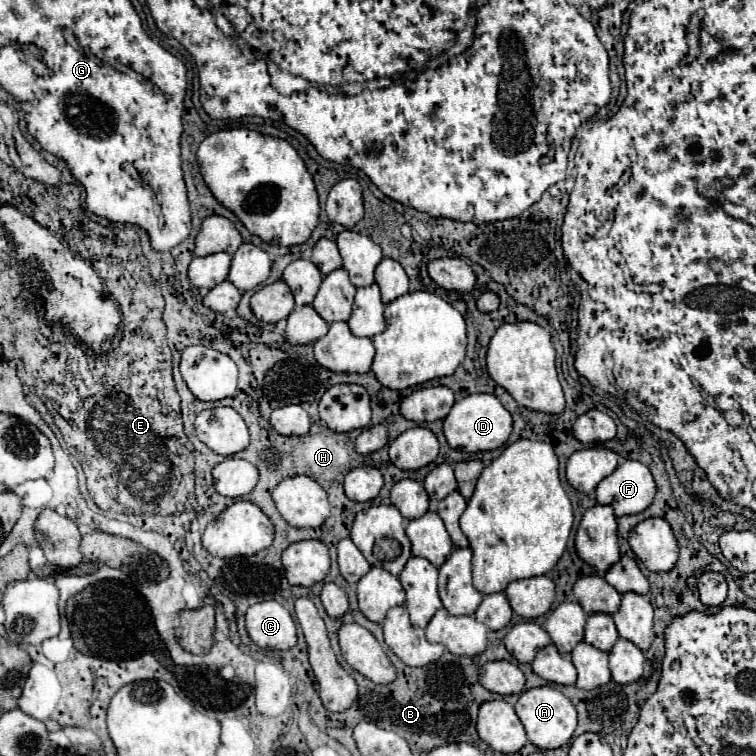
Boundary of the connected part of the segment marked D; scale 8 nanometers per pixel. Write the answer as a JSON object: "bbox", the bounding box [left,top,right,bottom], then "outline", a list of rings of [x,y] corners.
{"bbox":[443,393,513,453],"outline":[[[475,393],[459,399],[443,421],[447,443],[453,449],[465,449],[469,453],[501,447],[509,439],[511,427],[513,427],[511,413],[501,405],[501,401],[493,393]]]}

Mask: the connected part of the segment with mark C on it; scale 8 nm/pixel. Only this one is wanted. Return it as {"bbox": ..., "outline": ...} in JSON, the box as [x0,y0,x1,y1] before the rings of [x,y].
{"bbox":[247,601,297,649],"outline":[[[261,601],[249,607],[247,633],[261,649],[291,649],[297,645],[297,625],[277,601]]]}

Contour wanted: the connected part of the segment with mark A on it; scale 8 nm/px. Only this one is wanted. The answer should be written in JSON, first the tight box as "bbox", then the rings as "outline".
{"bbox":[515,685,577,749],"outline":[[[551,685],[523,691],[519,701],[515,703],[515,711],[527,731],[529,741],[539,749],[557,749],[557,747],[567,745],[577,727],[577,711],[573,703],[569,701],[569,697],[565,697],[559,689]]]}

